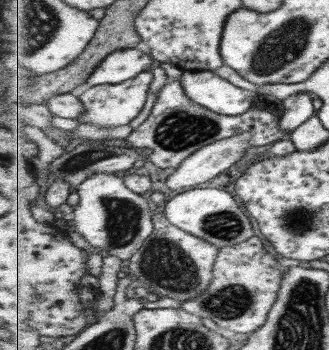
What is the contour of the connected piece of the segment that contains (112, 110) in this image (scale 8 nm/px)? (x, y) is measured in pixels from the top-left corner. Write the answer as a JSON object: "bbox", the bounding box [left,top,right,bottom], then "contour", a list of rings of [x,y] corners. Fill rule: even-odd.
{"bbox":[79,70,154,127],"contour":[[[152,70],[143,71],[137,78],[118,84],[105,84],[87,87],[80,95],[81,102],[86,106],[79,123],[83,125],[99,125],[100,127],[121,127],[131,123],[145,107],[151,84],[154,81]]]}

